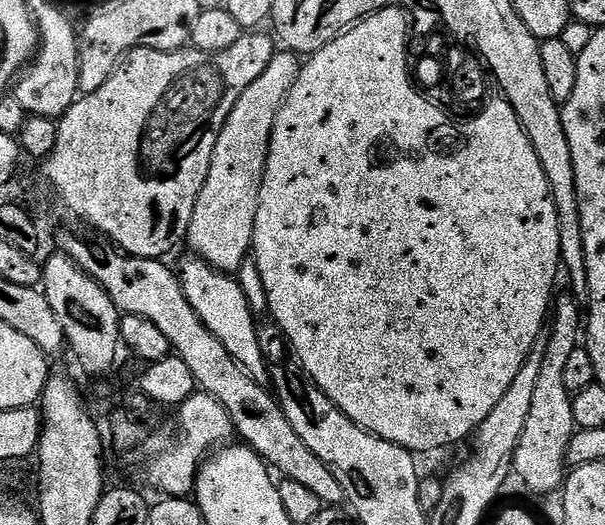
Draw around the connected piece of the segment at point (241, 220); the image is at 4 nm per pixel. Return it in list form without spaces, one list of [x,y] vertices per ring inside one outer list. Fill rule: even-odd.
[[[293,52],[274,53],[271,64],[263,68],[263,76],[239,96],[235,108],[227,116],[227,124],[223,124],[223,132],[219,132],[219,140],[215,144],[215,152],[211,156],[211,168],[207,172],[207,180],[203,184],[203,192],[199,192],[199,200],[195,206],[193,223],[189,225],[187,235],[188,245],[193,245],[198,255],[210,262],[212,266],[226,272],[237,272],[245,262],[245,257],[250,257],[253,245],[253,229],[255,216],[259,208],[259,192],[263,188],[265,169],[269,160],[269,145],[273,136],[273,129],[277,124],[277,117],[285,107],[289,93],[295,88],[297,77],[300,76],[303,62]]]

